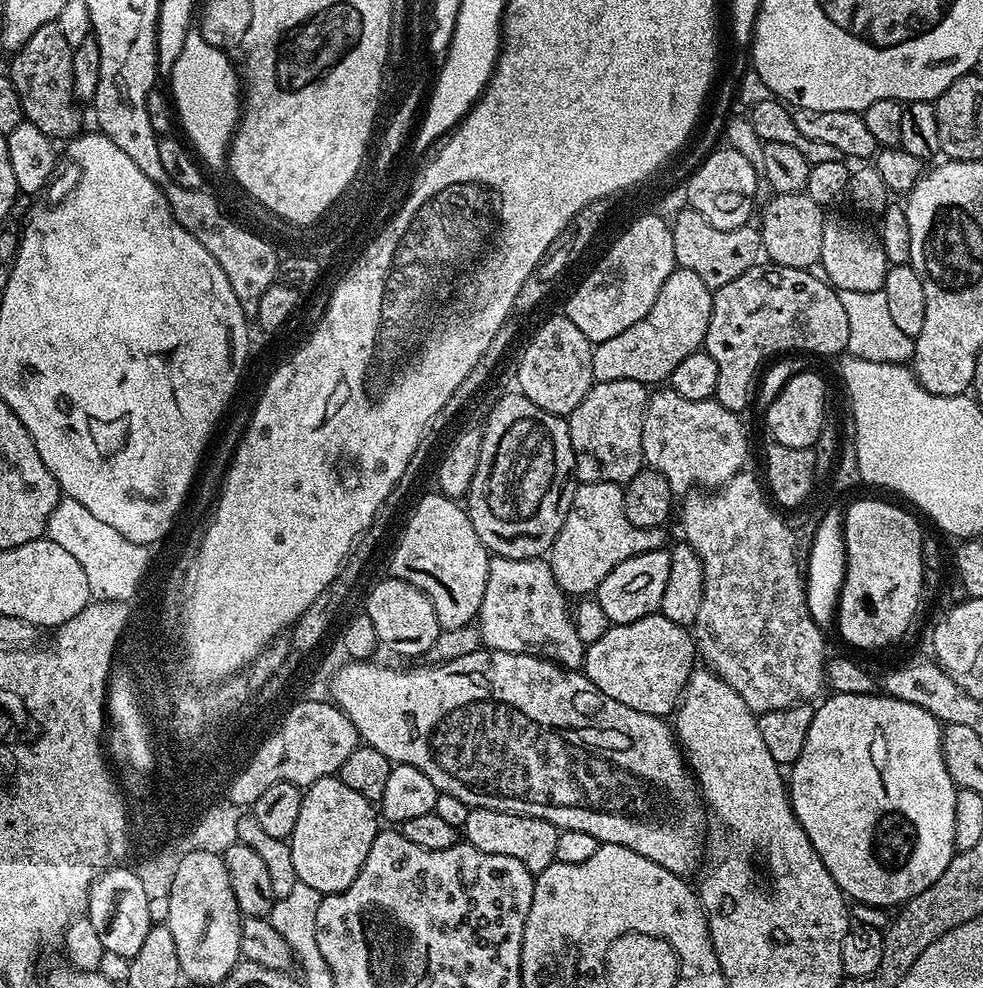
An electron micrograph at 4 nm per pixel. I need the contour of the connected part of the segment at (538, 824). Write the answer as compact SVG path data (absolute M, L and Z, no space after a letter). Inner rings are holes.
M469 808L462 836L467 843L486 854L506 854L506 858L518 858L518 862L522 862L522 866L526 866L526 870L533 874L556 863L554 850L558 847L558 830L542 818L485 808Z

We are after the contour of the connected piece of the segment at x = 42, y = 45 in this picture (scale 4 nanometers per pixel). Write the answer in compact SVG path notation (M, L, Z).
M56 23L34 30L34 34L30 34L28 41L16 51L11 60L10 75L14 90L18 90L18 102L22 102L24 118L34 122L42 134L52 137L56 142L67 142L81 135L81 105L74 90L72 47Z

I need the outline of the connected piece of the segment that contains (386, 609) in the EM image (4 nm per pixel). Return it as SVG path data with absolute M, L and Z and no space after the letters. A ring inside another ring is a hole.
M395 578L380 580L368 592L366 611L370 622L374 622L374 630L378 630L378 638L385 649L389 648L396 656L423 657L434 646L440 633L438 614L434 614L434 606L426 594L422 594L410 582L402 582Z

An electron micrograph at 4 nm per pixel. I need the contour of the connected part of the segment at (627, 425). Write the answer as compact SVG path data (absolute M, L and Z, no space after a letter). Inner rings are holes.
M619 380L596 382L566 418L574 446L576 479L581 484L614 482L628 484L645 467L642 454L642 418L646 414L649 389L642 382Z

